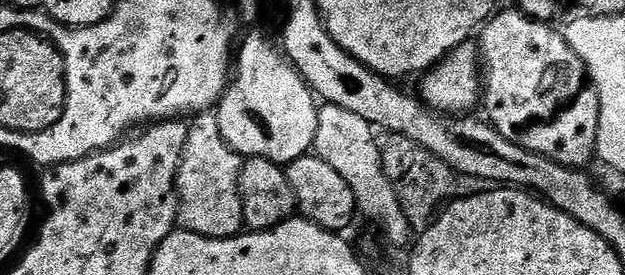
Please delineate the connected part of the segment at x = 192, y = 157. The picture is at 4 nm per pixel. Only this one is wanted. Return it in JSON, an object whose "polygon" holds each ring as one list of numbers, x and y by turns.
{"polygon":[[196,114,190,120,187,140,179,157,179,171,175,176,175,190,179,196,178,222,182,230,210,239,230,239,244,230,239,196,239,171,242,167,243,159,229,146,225,137,221,137,218,114]]}

